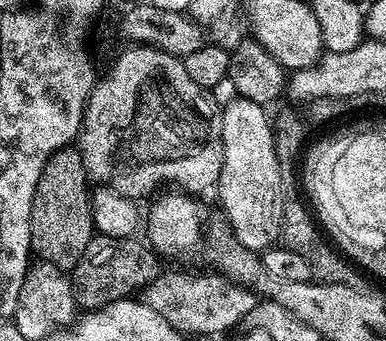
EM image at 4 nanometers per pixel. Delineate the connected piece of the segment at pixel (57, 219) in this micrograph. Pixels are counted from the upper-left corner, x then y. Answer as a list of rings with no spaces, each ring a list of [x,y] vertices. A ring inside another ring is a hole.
[[[75,147],[58,149],[45,163],[41,179],[37,179],[31,208],[31,251],[36,258],[49,257],[60,265],[75,268],[81,255],[85,255],[85,247],[89,247],[97,233],[93,217],[87,216],[89,189],[83,181],[88,175],[83,157]]]

